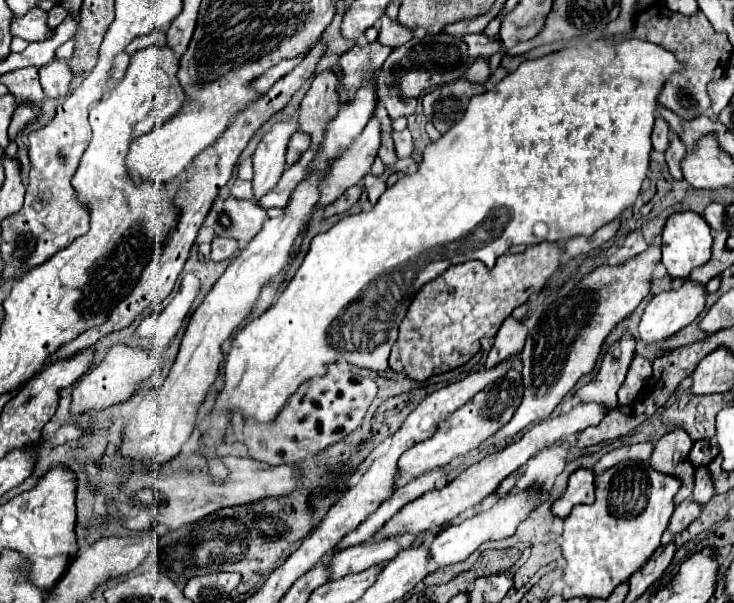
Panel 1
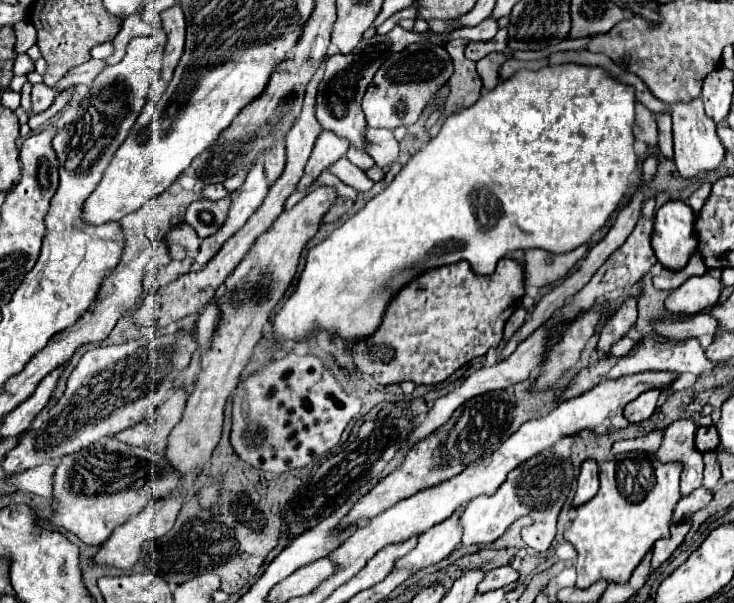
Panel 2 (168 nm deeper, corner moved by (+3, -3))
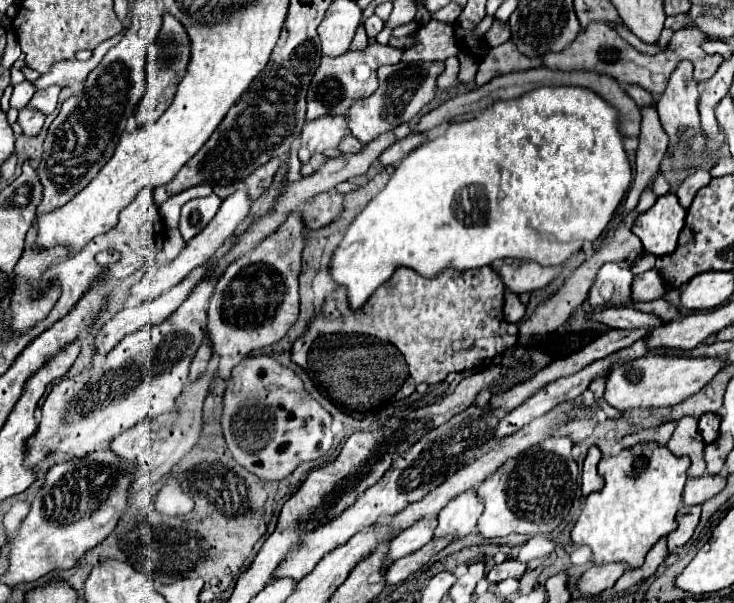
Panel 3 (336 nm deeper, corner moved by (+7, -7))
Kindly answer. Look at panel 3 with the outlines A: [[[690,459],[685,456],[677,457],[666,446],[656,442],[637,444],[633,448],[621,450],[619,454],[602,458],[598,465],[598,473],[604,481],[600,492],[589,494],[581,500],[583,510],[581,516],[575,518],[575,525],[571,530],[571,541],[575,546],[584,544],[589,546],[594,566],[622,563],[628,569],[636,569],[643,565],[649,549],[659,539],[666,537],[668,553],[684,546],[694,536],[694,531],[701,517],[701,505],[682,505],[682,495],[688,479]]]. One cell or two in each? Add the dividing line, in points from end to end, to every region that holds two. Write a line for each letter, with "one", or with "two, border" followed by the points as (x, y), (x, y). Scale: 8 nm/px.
A: two, border (681, 504), (675, 514), (677, 525), (666, 537)

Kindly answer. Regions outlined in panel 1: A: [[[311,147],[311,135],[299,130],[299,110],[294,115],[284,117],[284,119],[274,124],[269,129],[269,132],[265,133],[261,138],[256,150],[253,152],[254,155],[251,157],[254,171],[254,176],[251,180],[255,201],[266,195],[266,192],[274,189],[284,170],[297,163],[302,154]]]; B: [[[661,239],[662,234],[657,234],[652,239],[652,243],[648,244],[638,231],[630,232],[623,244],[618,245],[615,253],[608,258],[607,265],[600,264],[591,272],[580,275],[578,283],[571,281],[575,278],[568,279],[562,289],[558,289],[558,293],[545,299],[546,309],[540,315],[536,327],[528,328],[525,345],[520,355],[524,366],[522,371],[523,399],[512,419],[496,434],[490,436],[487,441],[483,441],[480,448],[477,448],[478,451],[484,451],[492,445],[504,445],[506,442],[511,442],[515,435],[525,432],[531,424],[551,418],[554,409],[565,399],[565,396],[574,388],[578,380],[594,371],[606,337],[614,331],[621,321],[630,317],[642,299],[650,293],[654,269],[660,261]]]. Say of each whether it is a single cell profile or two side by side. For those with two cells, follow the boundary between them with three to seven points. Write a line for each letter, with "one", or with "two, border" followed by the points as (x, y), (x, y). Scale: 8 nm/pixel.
A: two, border (298, 130), (289, 139), (285, 153), (285, 164), (287, 166)
B: two, border (648, 244), (642, 252), (627, 258), (619, 264), (607, 264)

